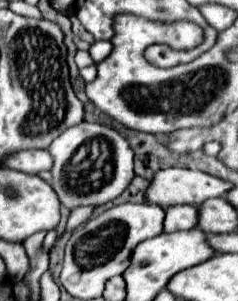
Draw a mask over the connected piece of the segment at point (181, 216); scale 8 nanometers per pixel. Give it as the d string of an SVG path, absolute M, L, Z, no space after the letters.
M176 205L166 209L166 219L164 219L164 231L184 231L192 229L198 225L198 207L192 205Z

